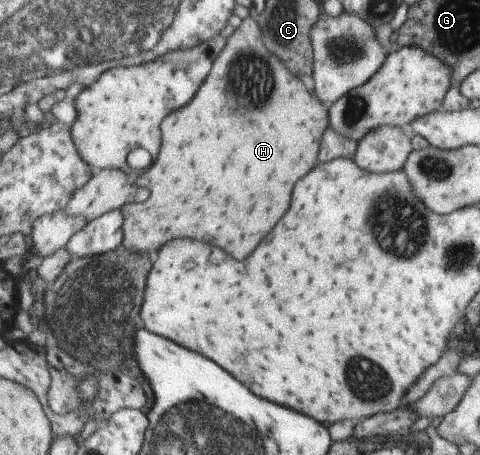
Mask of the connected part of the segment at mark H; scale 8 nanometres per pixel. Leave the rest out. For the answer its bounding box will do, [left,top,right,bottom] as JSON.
[122,16,331,260]

